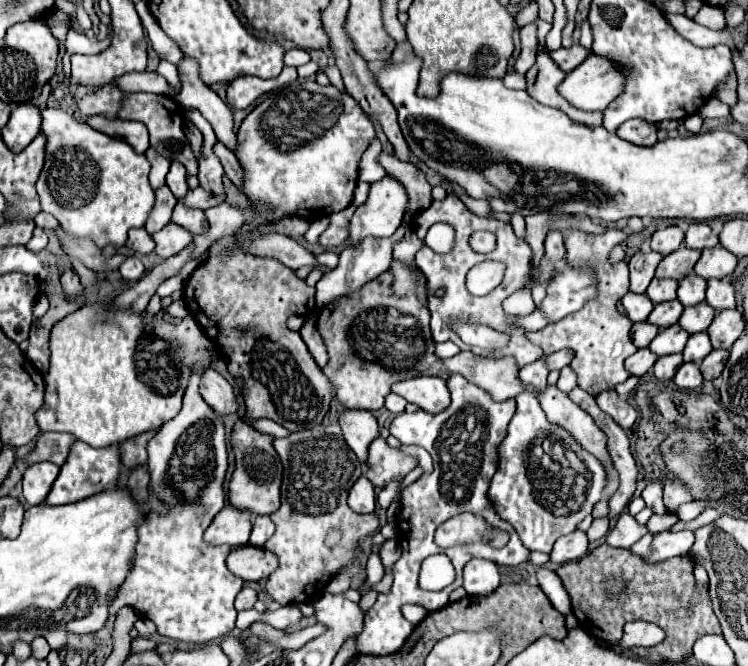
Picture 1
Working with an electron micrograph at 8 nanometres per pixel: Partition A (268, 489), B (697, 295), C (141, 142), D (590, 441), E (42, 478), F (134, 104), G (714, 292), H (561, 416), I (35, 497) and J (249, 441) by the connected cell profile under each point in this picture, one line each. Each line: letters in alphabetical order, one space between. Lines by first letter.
A J
B
C
D H
E I
F
G

